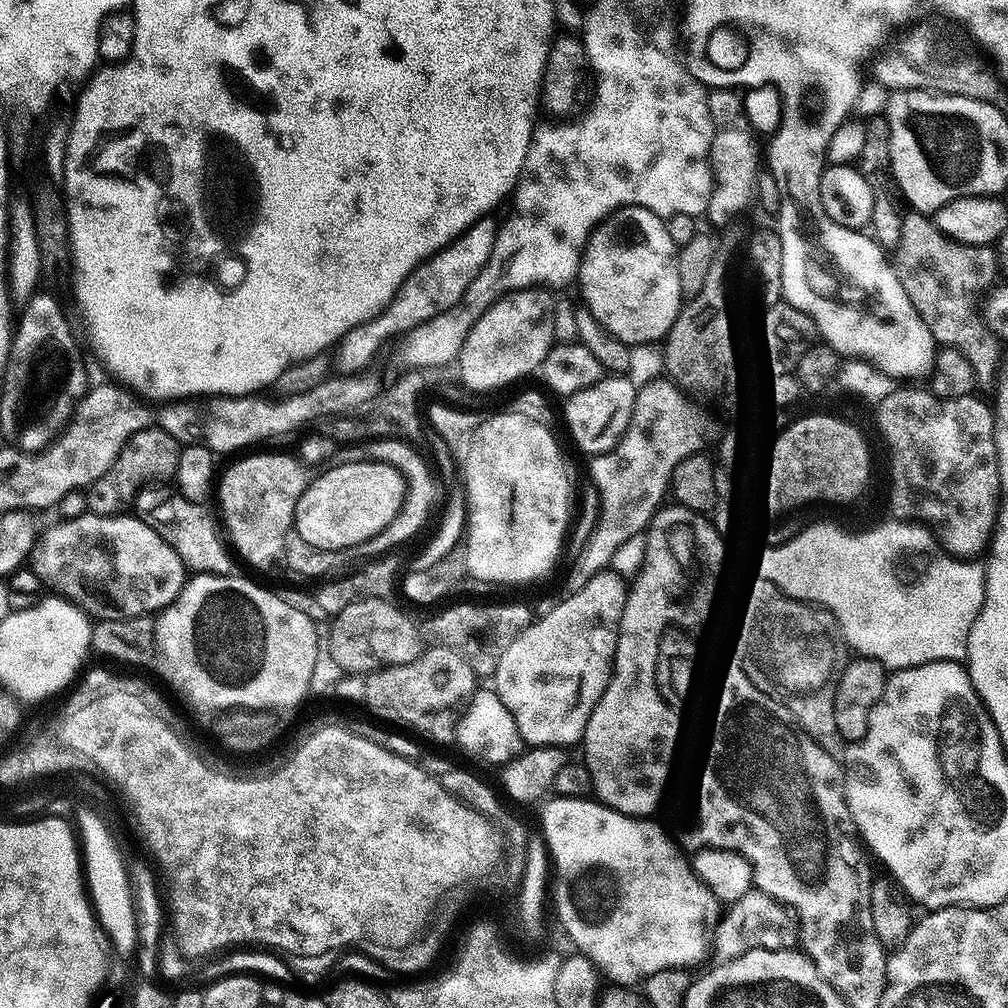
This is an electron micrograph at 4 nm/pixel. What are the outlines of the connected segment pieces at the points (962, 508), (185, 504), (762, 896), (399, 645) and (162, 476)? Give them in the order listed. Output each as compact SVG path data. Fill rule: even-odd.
M920 386L891 389L884 408L896 408L896 416L904 416L904 428L912 432L912 440L916 440L916 444L928 452L928 460L932 460L932 480L928 480L929 496L925 497L925 503L929 506L929 515L942 522L951 555L976 558L989 547L1002 503L993 405L979 400L976 394L943 396L927 387L916 387Z
M179 494L164 496L157 504L154 497L147 496L145 495L139 501L141 504L138 516L159 532L162 539L177 552L184 567L188 570L219 573L224 548L220 545L221 533L218 531L217 521L216 524L212 521L211 514L206 510L207 507L204 504L190 502ZM216 528L218 533L216 533Z
M753 886L742 898L731 901L726 915L716 925L714 952L720 958L733 960L755 948L778 950L796 948L798 944L798 921L788 905Z
M363 597L353 599L340 613L331 617L332 629L326 636L326 649L348 674L367 674L392 664L405 664L422 651L417 621L412 621L387 599Z
M155 426L138 430L138 434L131 436L122 446L110 470L106 470L102 478L88 485L86 489L87 511L96 512L102 516L115 516L123 513L127 509L124 507L132 499L135 501L145 491L143 488L147 484L156 484L159 480L171 481L175 477L180 450L181 445L170 434L166 434L166 430Z

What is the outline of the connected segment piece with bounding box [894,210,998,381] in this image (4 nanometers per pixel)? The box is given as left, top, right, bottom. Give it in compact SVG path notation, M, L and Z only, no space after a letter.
M912 210L901 219L900 243L894 248L894 263L900 273L900 281L910 294L920 316L927 321L937 341L941 345L957 348L959 352L964 353L971 360L972 368L981 381L990 379L992 371L994 376L997 371L996 348L988 337L989 325L984 325L984 320L980 317L976 295L989 289L996 280L995 276L998 276L997 249L987 244L963 244L961 240L955 240L942 230L938 230L936 221L931 215Z

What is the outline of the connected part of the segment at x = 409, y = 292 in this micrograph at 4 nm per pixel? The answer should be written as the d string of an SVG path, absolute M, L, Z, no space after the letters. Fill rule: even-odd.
M492 218L478 220L461 236L457 236L452 243L435 252L429 260L423 260L405 278L404 284L396 291L396 296L391 302L384 307L384 311L368 321L368 332L364 332L364 344L368 344L368 336L372 336L372 340L376 340L376 336L382 336L388 340L396 335L399 337L401 334L406 334L414 326L426 322L459 303L465 289L488 260L490 250L496 241L497 227L497 221L492 221Z

